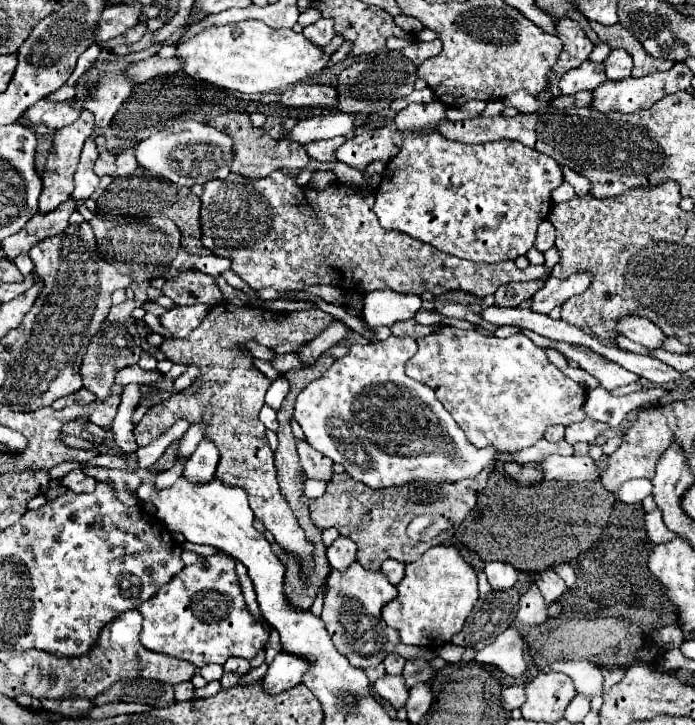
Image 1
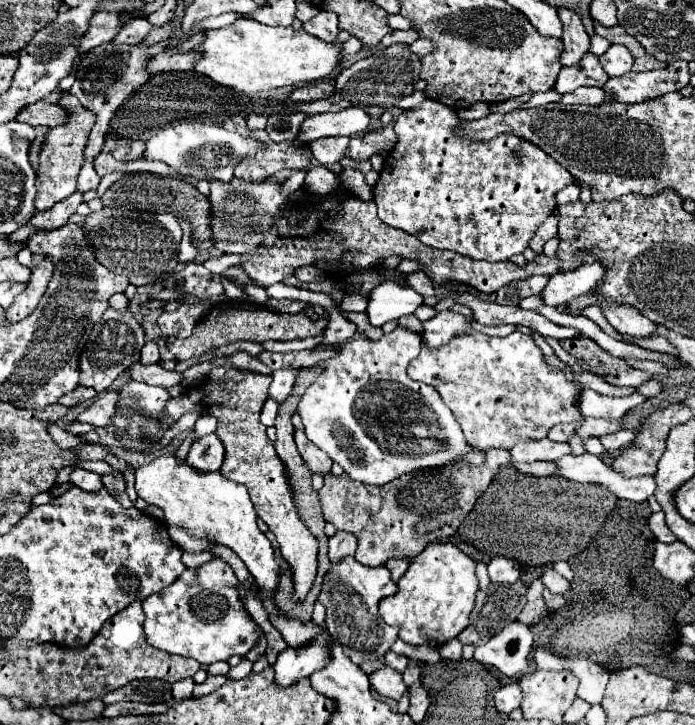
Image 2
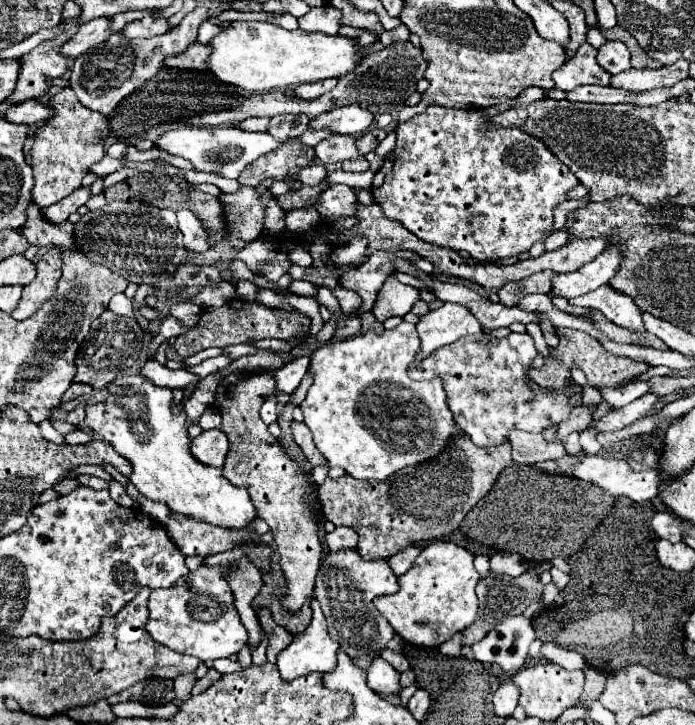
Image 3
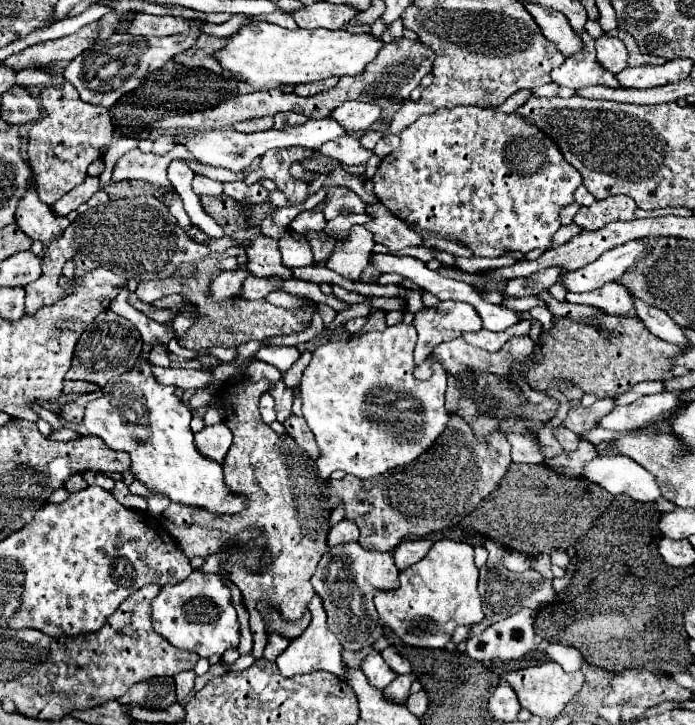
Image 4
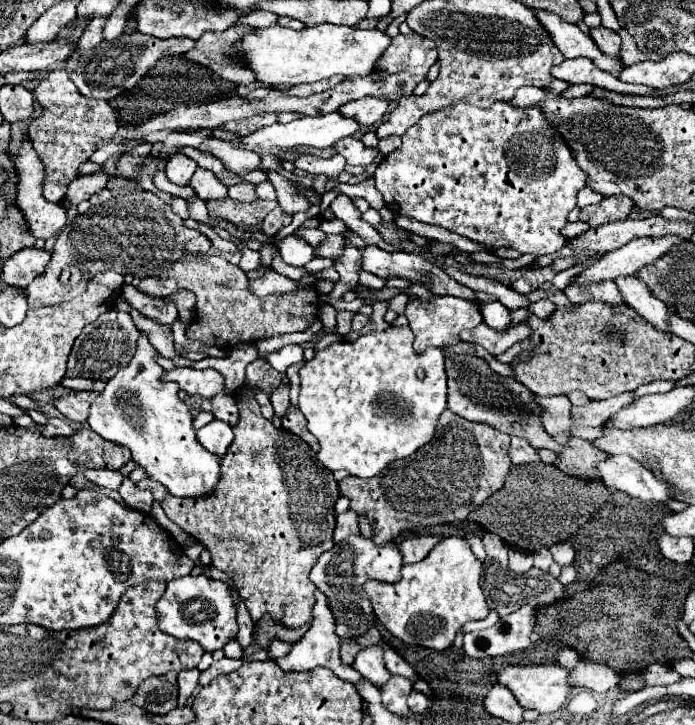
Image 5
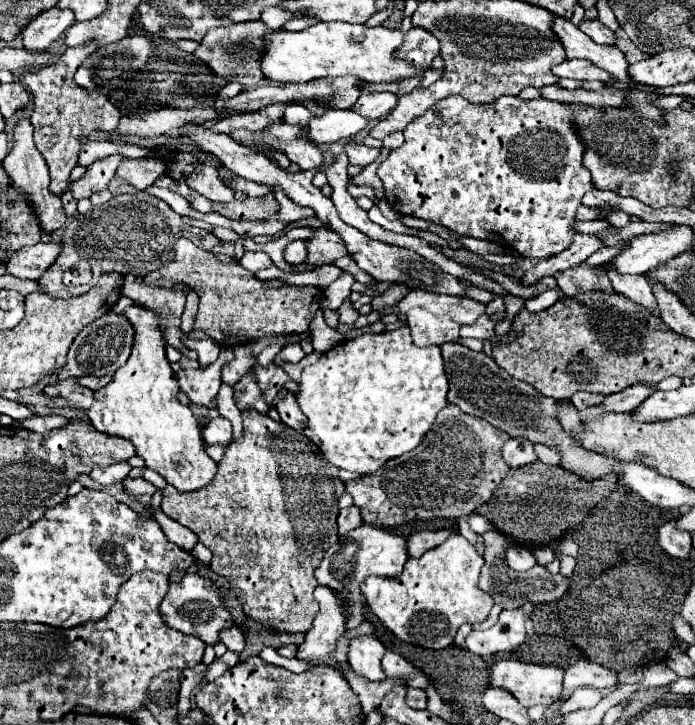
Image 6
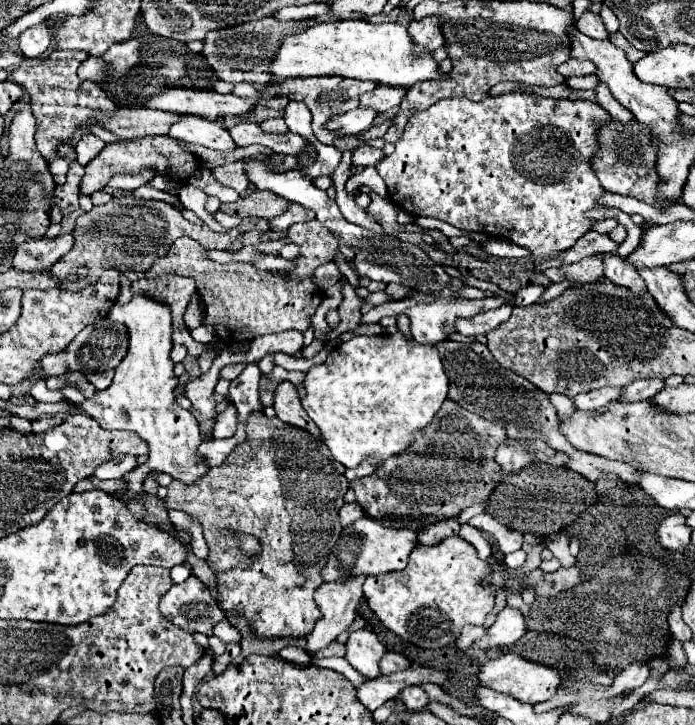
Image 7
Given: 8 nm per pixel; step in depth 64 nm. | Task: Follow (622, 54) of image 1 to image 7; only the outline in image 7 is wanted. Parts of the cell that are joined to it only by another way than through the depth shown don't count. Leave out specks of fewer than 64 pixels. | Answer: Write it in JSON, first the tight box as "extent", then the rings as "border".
{"extent":[576,10,608,40],"border":[[[586,10],[586,12],[580,16],[580,20],[576,22],[576,28],[578,28],[582,34],[586,34],[586,36],[590,36],[590,38],[596,38],[596,40],[606,40],[606,38],[608,38],[608,32],[606,32],[606,28],[604,28],[604,24],[602,24],[600,14],[594,14],[594,12],[590,12],[590,10]]]}

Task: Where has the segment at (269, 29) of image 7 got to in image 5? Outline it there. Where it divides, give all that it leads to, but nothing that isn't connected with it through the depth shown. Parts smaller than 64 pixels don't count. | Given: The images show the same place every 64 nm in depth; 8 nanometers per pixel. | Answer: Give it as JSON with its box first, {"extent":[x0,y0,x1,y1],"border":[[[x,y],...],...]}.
{"extent":[184,24,256,86],"border":[[[238,24],[222,32],[204,32],[202,38],[196,42],[196,46],[184,56],[192,62],[210,68],[212,72],[234,84],[246,84],[246,86],[252,82],[256,84],[256,74],[242,60],[236,60],[232,58],[232,54],[228,54],[228,48],[238,44],[252,30],[256,28]]]}

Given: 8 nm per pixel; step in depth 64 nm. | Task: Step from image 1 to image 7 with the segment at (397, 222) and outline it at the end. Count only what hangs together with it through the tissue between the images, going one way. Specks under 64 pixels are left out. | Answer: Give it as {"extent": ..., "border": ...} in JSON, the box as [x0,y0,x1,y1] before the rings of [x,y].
{"extent":[376,94,610,258],"border":[[[502,94],[502,96],[480,100],[480,102],[472,102],[468,98],[444,98],[444,100],[438,100],[436,104],[432,104],[430,108],[418,110],[410,116],[402,138],[396,142],[394,154],[380,160],[376,170],[380,172],[380,176],[386,182],[388,198],[398,208],[406,210],[408,214],[438,218],[438,220],[444,220],[466,232],[486,232],[494,238],[506,238],[514,244],[530,248],[532,254],[538,258],[548,258],[556,252],[572,248],[578,242],[578,238],[584,236],[586,232],[590,232],[592,226],[598,222],[598,220],[588,218],[586,212],[594,210],[594,208],[602,208],[602,204],[598,200],[606,194],[606,190],[600,186],[600,180],[596,178],[596,170],[592,168],[590,160],[600,150],[598,134],[600,134],[600,128],[606,126],[608,122],[610,122],[610,114],[600,104],[588,102],[588,100],[556,100],[556,98],[542,98],[536,94]]]}

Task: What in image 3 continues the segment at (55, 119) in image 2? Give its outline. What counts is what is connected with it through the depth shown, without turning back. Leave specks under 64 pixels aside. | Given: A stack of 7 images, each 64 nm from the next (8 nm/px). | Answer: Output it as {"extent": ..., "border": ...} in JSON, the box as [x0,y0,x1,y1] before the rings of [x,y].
{"extent":[4,100,52,124],"border":[[[24,100],[18,104],[8,104],[4,120],[14,122],[14,124],[38,124],[48,120],[52,112],[48,112],[46,104],[40,100]]]}

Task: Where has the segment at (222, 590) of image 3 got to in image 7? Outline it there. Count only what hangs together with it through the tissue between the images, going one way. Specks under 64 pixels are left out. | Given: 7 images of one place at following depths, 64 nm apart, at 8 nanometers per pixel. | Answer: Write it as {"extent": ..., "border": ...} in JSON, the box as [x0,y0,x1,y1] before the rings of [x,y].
{"extent":[160,576,224,634],"border":[[[190,576],[182,584],[174,584],[160,600],[160,612],[166,620],[186,632],[212,634],[212,628],[224,620],[210,590],[196,578]]]}

